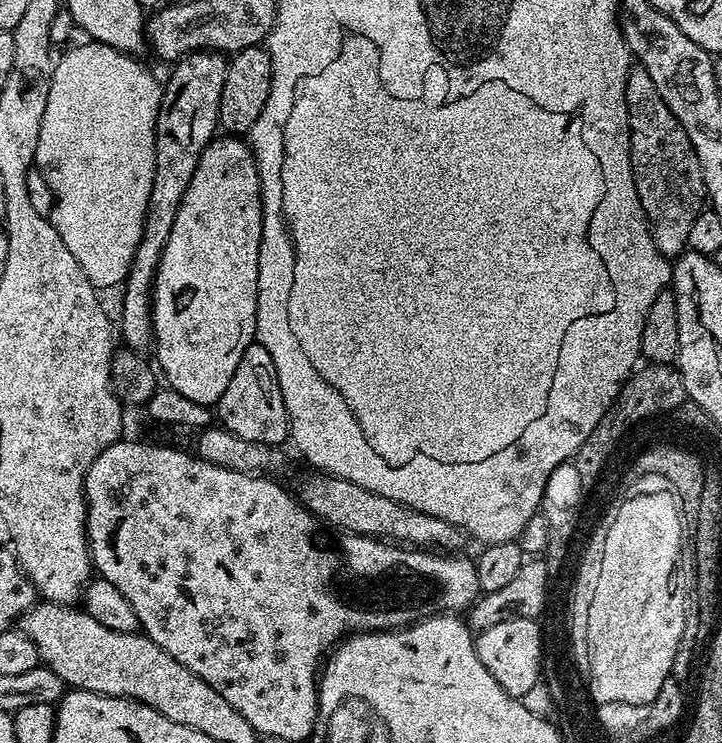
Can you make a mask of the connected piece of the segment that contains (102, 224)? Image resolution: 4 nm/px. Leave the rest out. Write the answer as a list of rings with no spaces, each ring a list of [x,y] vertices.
[[[84,42],[77,48],[69,47],[64,57],[55,61],[52,69],[52,81],[50,82],[50,98],[46,98],[46,114],[42,114],[42,130],[38,134],[38,150],[36,151],[35,167],[46,178],[46,186],[52,191],[52,210],[50,219],[54,230],[58,230],[58,238],[66,242],[66,250],[74,254],[78,266],[90,278],[90,282],[98,290],[123,285],[128,277],[128,267],[132,264],[132,255],[142,238],[142,226],[146,218],[146,202],[150,198],[150,186],[152,185],[152,166],[154,163],[154,113],[160,106],[162,84],[155,80],[142,65],[135,55],[120,52],[117,48],[111,48],[105,44]]]

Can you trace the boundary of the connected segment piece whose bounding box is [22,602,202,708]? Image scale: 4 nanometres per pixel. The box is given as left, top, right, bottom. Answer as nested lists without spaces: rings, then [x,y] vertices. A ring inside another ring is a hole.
[[[37,602],[24,613],[22,630],[38,646],[40,659],[58,678],[64,680],[69,689],[82,692],[97,692],[103,696],[125,696],[127,700],[137,700],[153,708],[154,702],[148,698],[160,698],[162,684],[200,684],[202,678],[191,672],[182,662],[170,658],[162,646],[158,646],[149,636],[135,632],[119,632],[110,630],[110,626],[102,626],[102,622],[94,622],[90,614],[66,604]]]

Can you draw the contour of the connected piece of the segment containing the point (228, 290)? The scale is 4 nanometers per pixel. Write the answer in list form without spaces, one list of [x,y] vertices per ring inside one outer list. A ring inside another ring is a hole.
[[[235,135],[213,138],[202,150],[194,178],[182,194],[182,206],[178,206],[174,228],[166,250],[162,250],[152,290],[155,363],[163,379],[168,379],[167,387],[193,402],[219,405],[242,354],[256,340],[261,238],[262,198],[256,155]]]

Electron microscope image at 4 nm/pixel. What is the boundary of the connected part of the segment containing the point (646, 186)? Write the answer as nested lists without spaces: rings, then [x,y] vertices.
[[[639,66],[633,67],[626,78],[626,110],[632,173],[640,205],[651,227],[654,246],[662,255],[675,258],[688,248],[690,225],[706,208],[702,166],[698,166],[698,154],[694,154],[686,130],[670,114],[670,106],[662,102],[662,94],[658,94],[650,74]]]

